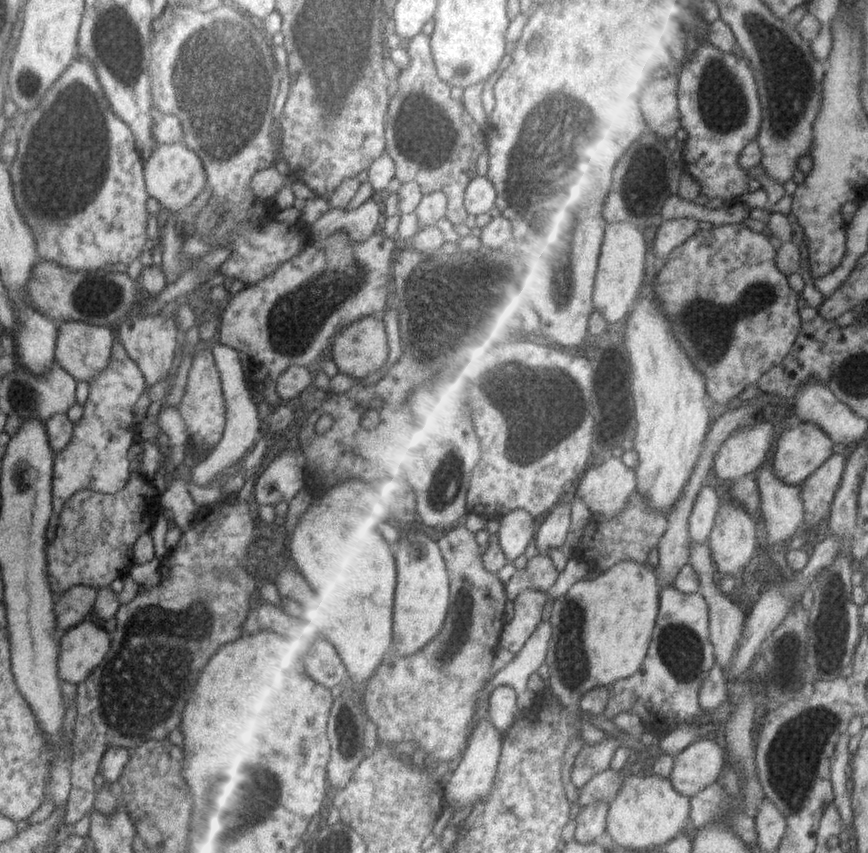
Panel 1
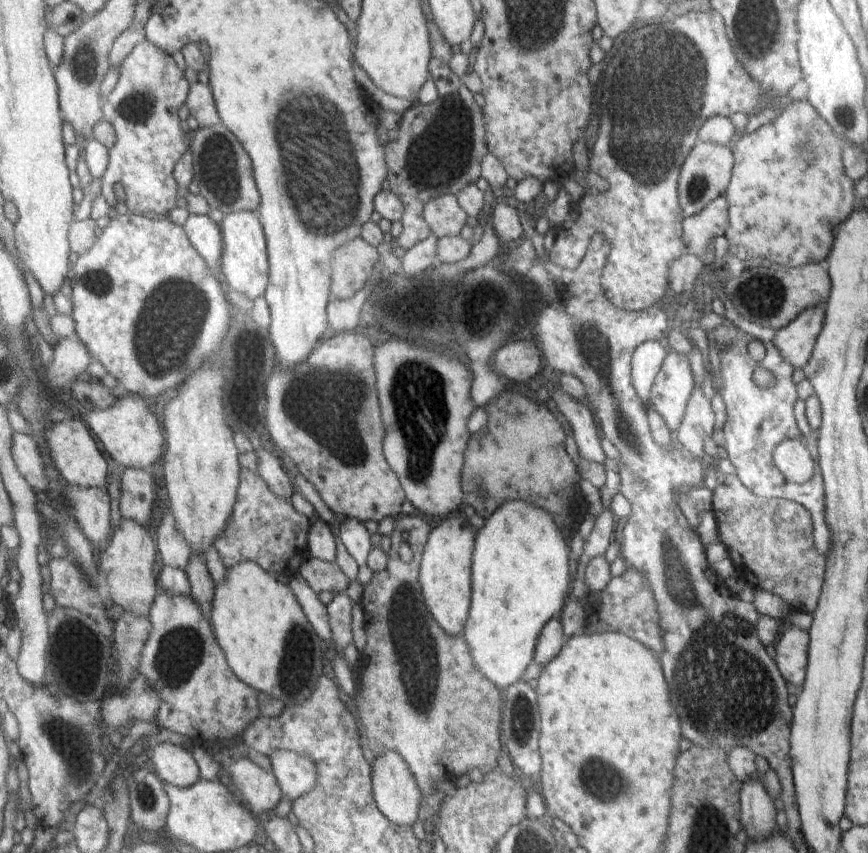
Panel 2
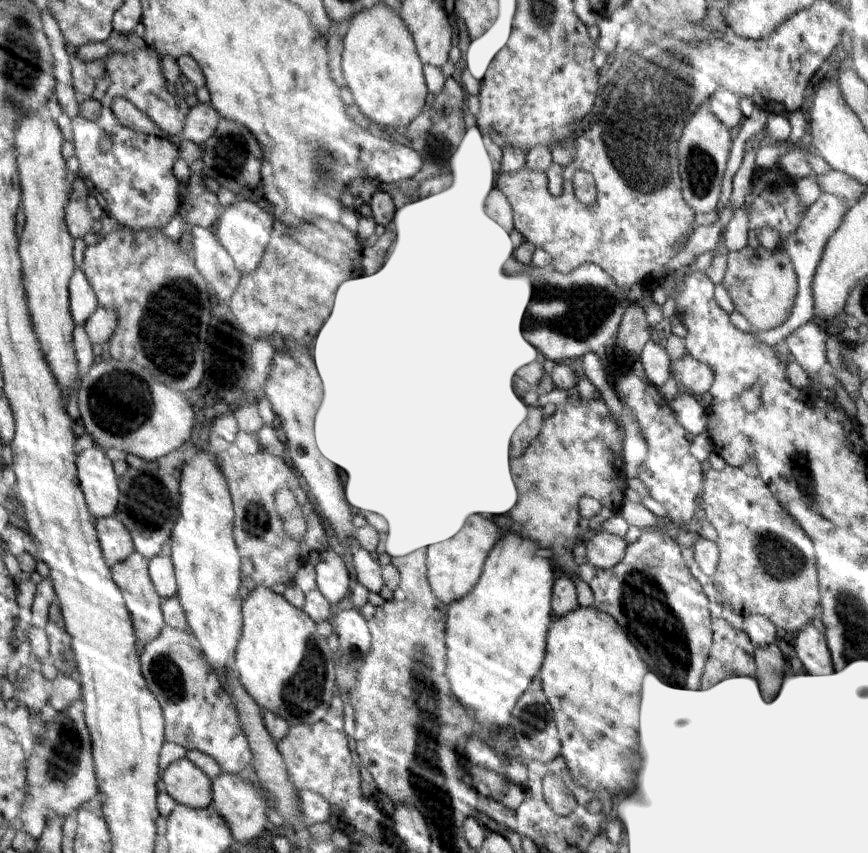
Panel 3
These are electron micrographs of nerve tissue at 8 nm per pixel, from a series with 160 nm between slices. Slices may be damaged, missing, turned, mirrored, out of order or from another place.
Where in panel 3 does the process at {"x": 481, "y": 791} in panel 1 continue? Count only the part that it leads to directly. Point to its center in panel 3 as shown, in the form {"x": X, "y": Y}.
{"x": 409, "y": 824}

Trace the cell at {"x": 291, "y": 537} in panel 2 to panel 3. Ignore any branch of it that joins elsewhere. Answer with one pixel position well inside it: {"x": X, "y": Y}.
{"x": 269, "y": 555}

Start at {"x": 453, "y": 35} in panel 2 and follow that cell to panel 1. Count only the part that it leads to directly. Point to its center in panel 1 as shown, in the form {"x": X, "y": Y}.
{"x": 411, "y": 9}

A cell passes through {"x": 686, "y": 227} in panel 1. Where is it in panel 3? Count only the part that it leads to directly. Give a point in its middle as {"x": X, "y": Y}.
{"x": 207, "y": 252}

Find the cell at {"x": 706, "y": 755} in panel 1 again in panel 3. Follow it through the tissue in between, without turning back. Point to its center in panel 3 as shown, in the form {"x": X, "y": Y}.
{"x": 183, "y": 781}

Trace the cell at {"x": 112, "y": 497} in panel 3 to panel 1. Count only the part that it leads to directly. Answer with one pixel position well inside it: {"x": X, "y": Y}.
{"x": 800, "y": 452}

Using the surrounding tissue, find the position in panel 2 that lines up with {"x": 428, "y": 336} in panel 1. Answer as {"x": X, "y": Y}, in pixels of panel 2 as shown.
{"x": 443, "y": 343}

